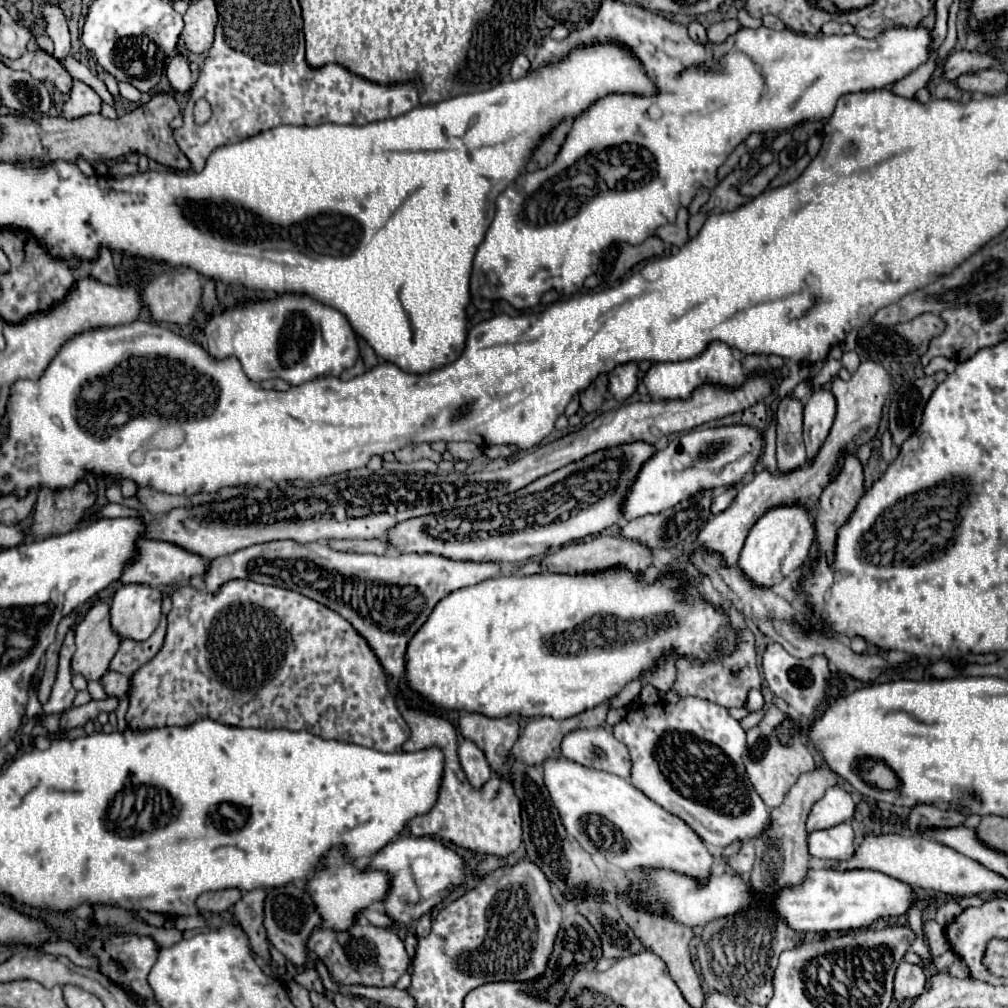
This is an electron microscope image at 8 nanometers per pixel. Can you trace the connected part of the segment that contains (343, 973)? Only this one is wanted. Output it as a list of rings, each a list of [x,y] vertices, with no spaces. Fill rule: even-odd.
[[[356,921],[346,931],[318,929],[310,937],[310,951],[318,955],[328,967],[334,981],[340,985],[376,985],[390,987],[410,965],[410,957],[404,949],[404,941],[390,929],[374,927],[370,923]]]

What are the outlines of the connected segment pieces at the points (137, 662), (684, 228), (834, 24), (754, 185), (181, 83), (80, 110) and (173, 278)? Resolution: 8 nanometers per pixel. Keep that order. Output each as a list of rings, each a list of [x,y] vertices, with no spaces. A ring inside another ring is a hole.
[[[162,617],[156,631],[144,639],[144,641],[134,641],[134,639],[122,639],[120,649],[110,661],[110,671],[118,671],[126,677],[132,679],[132,675],[144,667],[162,647],[166,635],[166,619]]]
[[[682,207],[682,211],[678,211],[678,219],[666,227],[660,227],[656,235],[668,245],[682,247],[688,241],[688,211]]]
[[[830,21],[822,27],[824,35],[836,35],[836,33],[854,33],[854,27],[850,23],[838,23],[838,21]]]
[[[778,161],[770,163],[770,165],[764,167],[754,179],[750,179],[746,185],[742,185],[742,187],[740,187],[740,193],[742,193],[742,195],[748,195],[748,197],[760,195],[760,193],[768,187],[768,183],[778,175],[778,171],[780,171],[780,163],[778,163]]]
[[[174,55],[170,59],[170,63],[166,67],[166,75],[168,75],[168,81],[176,93],[188,93],[194,85],[192,73],[190,73],[188,63],[182,55]]]
[[[74,79],[73,86],[69,93],[69,98],[62,108],[62,117],[66,119],[74,119],[74,117],[82,117],[90,115],[90,113],[100,113],[100,105],[102,99],[96,95],[96,91],[92,87],[88,87],[86,83]]]
[[[172,269],[152,279],[142,289],[142,305],[150,311],[154,321],[186,325],[194,319],[200,305],[202,283],[196,271]]]

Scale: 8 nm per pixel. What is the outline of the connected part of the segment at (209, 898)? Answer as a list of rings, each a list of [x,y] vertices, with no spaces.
[[[224,889],[224,891],[212,891],[212,893],[204,893],[198,897],[196,905],[200,911],[212,911],[212,913],[222,913],[226,909],[230,909],[238,899],[240,899],[240,891],[238,889]]]

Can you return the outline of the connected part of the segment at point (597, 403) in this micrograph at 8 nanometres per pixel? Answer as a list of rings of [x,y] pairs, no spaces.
[[[600,375],[584,393],[580,393],[580,403],[586,413],[592,413],[602,407],[604,397],[608,393],[608,377]]]

